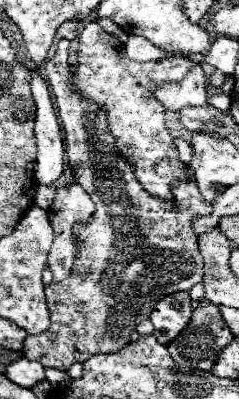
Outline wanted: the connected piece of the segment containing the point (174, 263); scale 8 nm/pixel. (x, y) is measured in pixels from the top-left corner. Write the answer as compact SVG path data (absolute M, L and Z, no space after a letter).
M61 40L55 58L45 64L47 82L51 92L55 94L59 118L65 130L65 150L67 150L67 164L71 168L73 178L77 184L93 196L95 212L89 222L81 222L73 228L73 234L79 242L77 256L71 268L71 274L61 282L51 282L45 286L47 308L51 316L51 326L45 334L27 336L23 344L23 356L29 360L37 360L43 366L67 370L75 362L85 362L89 356L97 352L113 352L129 344L129 334L135 326L149 318L157 300L165 294L173 294L179 290L191 290L193 284L201 282L203 278L203 258L197 248L197 234L193 232L193 218L211 214L213 208L201 202L199 190L193 180L189 182L173 182L171 184L171 200L157 198L149 194L141 182L135 178L133 166L117 148L117 138L113 138L109 130L107 112L97 106L91 98L81 96L75 90L75 80L71 76L71 68L67 64L69 40Z

